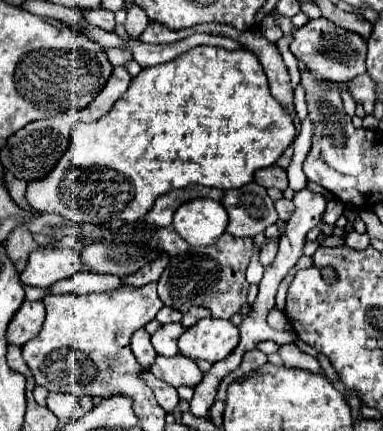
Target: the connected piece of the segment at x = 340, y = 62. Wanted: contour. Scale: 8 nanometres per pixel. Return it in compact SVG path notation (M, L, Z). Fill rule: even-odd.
M315 18L309 20L305 26L297 28L293 32L293 42L291 42L291 52L297 56L297 60L301 60L305 64L305 68L309 72L313 72L315 76L329 80L329 82L349 82L359 74L365 74L365 54L367 54L367 40L355 32L343 30L339 26L335 26L331 20L327 18Z

